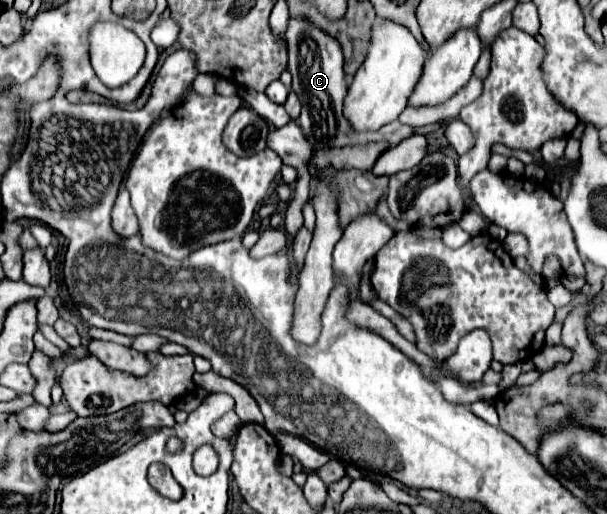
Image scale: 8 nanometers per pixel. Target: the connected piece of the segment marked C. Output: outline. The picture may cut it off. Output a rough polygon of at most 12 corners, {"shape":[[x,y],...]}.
{"shape":[[289,19],[297,121],[313,151],[395,145],[415,131],[399,121],[355,131],[343,115],[339,43]]}

